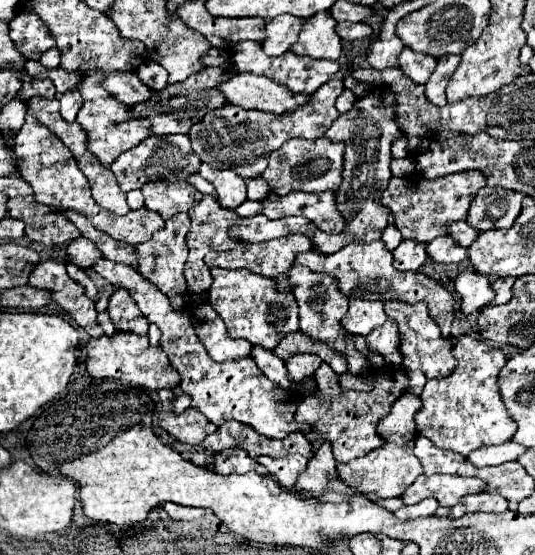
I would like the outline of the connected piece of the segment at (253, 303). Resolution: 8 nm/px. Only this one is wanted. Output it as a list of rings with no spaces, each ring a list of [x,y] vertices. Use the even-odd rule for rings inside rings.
[[[213,269],[211,275],[213,285],[207,293],[207,299],[211,299],[211,307],[225,321],[231,337],[247,339],[251,345],[263,345],[265,349],[273,351],[287,333],[299,329],[297,303],[293,293],[275,293],[271,289],[271,279],[259,277],[247,269]]]

